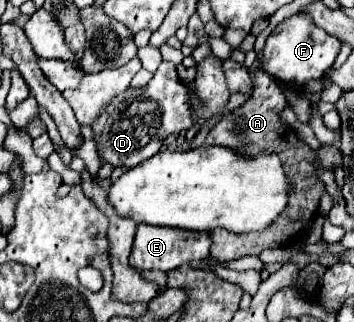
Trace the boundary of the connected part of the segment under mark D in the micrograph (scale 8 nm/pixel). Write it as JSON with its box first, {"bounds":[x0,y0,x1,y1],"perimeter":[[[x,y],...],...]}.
{"bounds":[91,61,193,169],"perimeter":[[[163,61],[159,65],[159,69],[155,71],[153,79],[143,87],[143,93],[145,93],[147,99],[157,101],[157,103],[131,103],[131,105],[139,105],[141,109],[145,109],[147,115],[139,115],[139,119],[135,119],[135,121],[143,121],[143,123],[119,123],[119,95],[113,97],[111,103],[101,111],[101,115],[91,123],[93,139],[97,143],[99,157],[105,163],[113,165],[113,167],[127,167],[127,169],[131,169],[131,167],[143,163],[145,159],[149,159],[155,153],[159,153],[159,149],[163,147],[163,141],[169,135],[179,133],[183,129],[187,131],[193,125],[187,87],[179,79],[177,69],[175,69],[173,63]]]}

